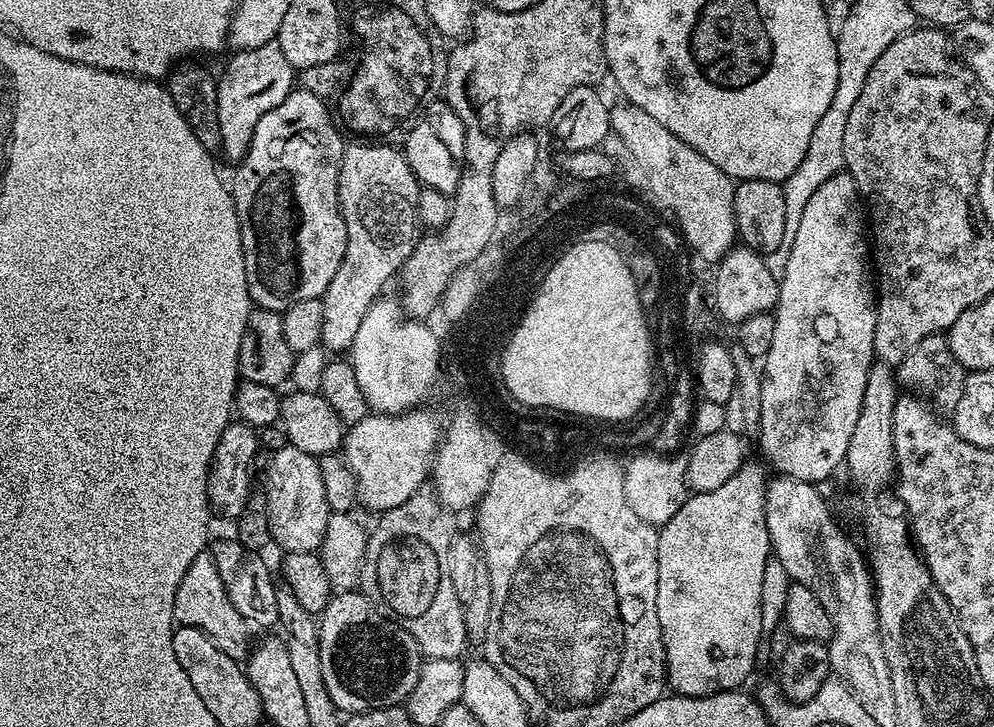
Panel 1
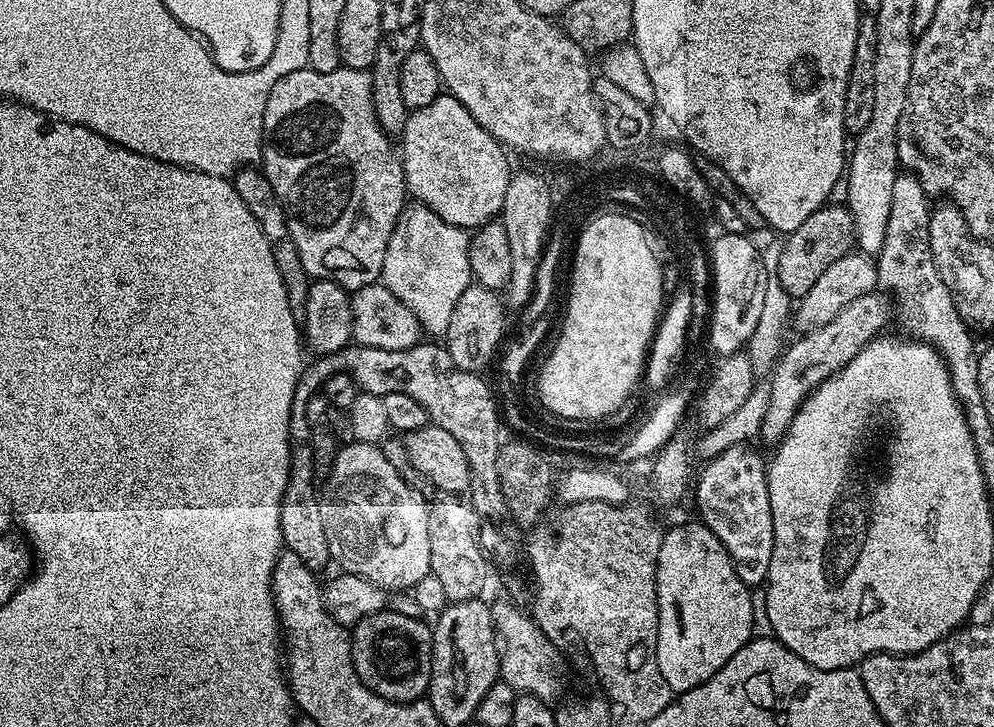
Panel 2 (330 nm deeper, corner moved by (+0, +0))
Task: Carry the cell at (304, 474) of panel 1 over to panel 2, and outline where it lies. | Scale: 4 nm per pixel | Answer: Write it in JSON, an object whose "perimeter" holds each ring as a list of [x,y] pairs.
{"perimeter":[[[348,442],[348,445],[341,447],[336,454],[336,461],[332,463],[330,471],[327,473],[328,481],[319,489],[318,497],[322,512],[323,529],[326,530],[326,539],[329,542],[329,554],[331,559],[337,564],[341,564],[344,572],[349,572],[355,576],[366,578],[370,582],[374,582],[379,588],[385,590],[410,590],[418,582],[422,582],[422,578],[430,575],[432,567],[430,566],[430,514],[428,513],[429,501],[424,500],[424,492],[419,488],[411,488],[409,484],[404,483],[402,474],[398,474],[398,470],[394,470],[394,466],[390,466],[390,462],[386,458],[383,447],[375,444],[362,444],[359,442]]]}

